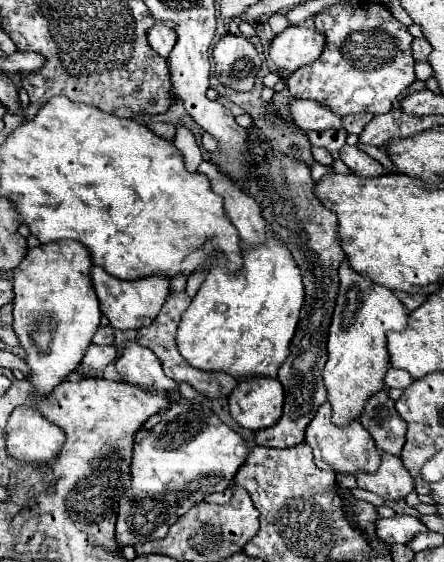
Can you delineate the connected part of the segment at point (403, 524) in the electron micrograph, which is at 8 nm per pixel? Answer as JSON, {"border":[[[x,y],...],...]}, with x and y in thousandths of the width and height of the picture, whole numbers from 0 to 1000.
{"border":[[[892,915],[887,922],[860,922],[851,929],[851,954],[856,961],[865,961],[869,968],[919,968],[937,950],[959,947],[964,940],[932,918],[914,918],[914,915]]]}

